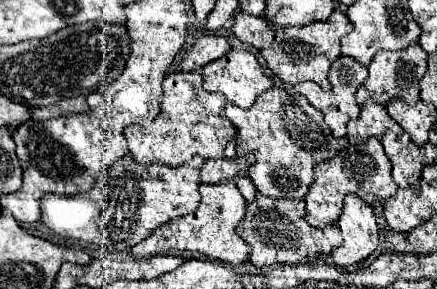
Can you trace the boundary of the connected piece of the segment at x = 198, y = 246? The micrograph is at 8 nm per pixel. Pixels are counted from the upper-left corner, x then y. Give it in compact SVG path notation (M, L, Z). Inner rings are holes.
M225 181L219 185L201 185L199 193L201 193L201 205L193 213L157 227L151 237L147 237L143 243L133 247L133 255L149 257L149 255L169 255L171 251L179 251L179 253L195 251L195 253L207 255L211 259L225 261L233 267L245 263L249 259L251 247L235 231L237 225L245 217L247 203L245 203L243 195L239 193L239 189L235 187L233 181Z

